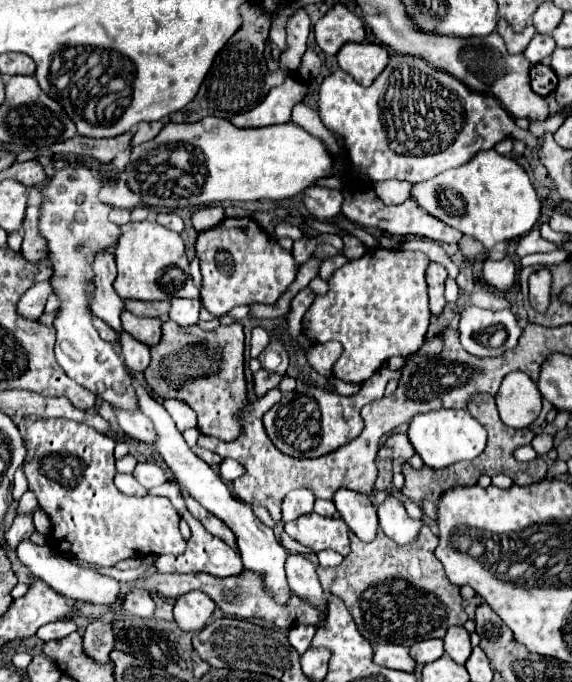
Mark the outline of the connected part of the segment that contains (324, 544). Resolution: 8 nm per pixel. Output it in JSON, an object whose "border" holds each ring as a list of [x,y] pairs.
{"border":[[[310,512],[284,524],[284,530],[290,538],[311,548],[315,553],[332,549],[345,557],[351,551],[348,526],[338,516],[322,518],[316,512]]]}

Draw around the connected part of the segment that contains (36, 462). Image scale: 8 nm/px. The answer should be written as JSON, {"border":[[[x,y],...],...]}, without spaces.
{"border":[[[24,416],[18,424],[20,434],[24,436],[24,446],[28,448],[24,474],[28,478],[30,490],[38,496],[40,508],[52,518],[54,530],[48,536],[48,542],[60,554],[72,554],[74,558],[114,566],[120,560],[132,556],[158,556],[158,554],[182,554],[186,548],[186,540],[178,530],[180,516],[172,508],[168,498],[160,496],[146,496],[146,498],[132,498],[122,494],[114,486],[114,446],[116,442],[94,428],[72,422],[66,418],[30,418]]]}

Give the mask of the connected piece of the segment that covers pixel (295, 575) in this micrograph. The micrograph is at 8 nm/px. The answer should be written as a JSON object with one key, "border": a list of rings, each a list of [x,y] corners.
{"border":[[[288,554],[286,574],[288,574],[290,590],[294,594],[298,594],[306,604],[312,604],[324,616],[320,620],[320,626],[324,626],[324,620],[326,620],[326,598],[324,598],[324,590],[322,590],[322,586],[318,582],[314,564],[306,556]]]}

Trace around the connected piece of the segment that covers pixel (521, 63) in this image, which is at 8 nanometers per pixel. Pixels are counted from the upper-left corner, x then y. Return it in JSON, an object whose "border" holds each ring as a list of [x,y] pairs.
{"border":[[[492,32],[486,38],[456,38],[448,36],[448,50],[436,50],[436,36],[428,34],[428,62],[464,82],[468,88],[484,94],[494,94],[502,106],[514,118],[544,120],[548,116],[548,102],[530,88],[530,66],[524,54],[508,54],[504,40],[498,32]]]}

